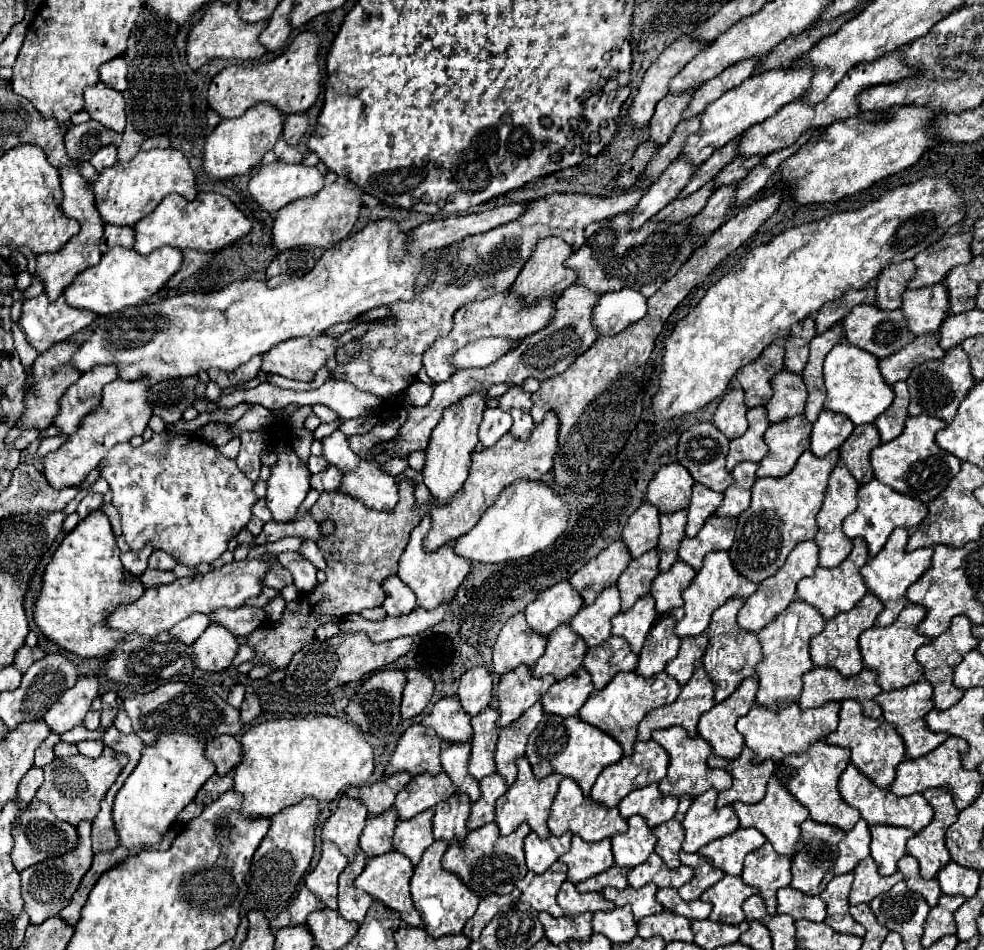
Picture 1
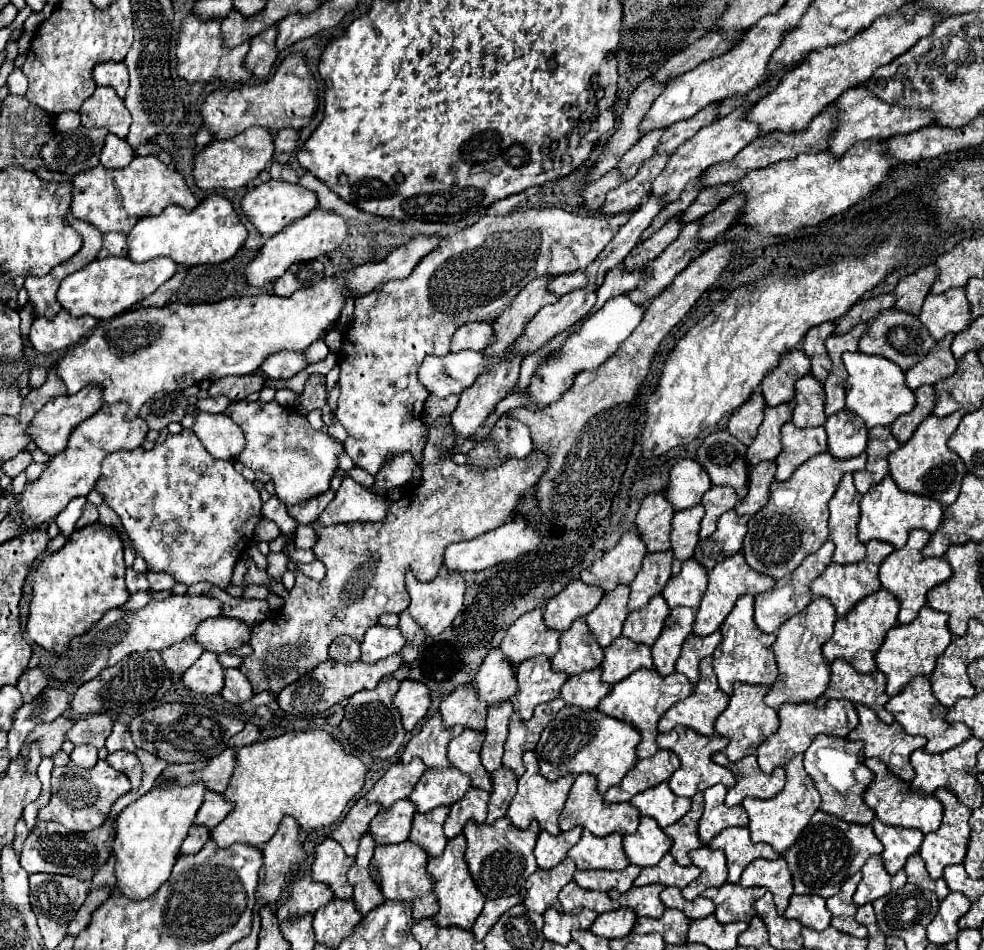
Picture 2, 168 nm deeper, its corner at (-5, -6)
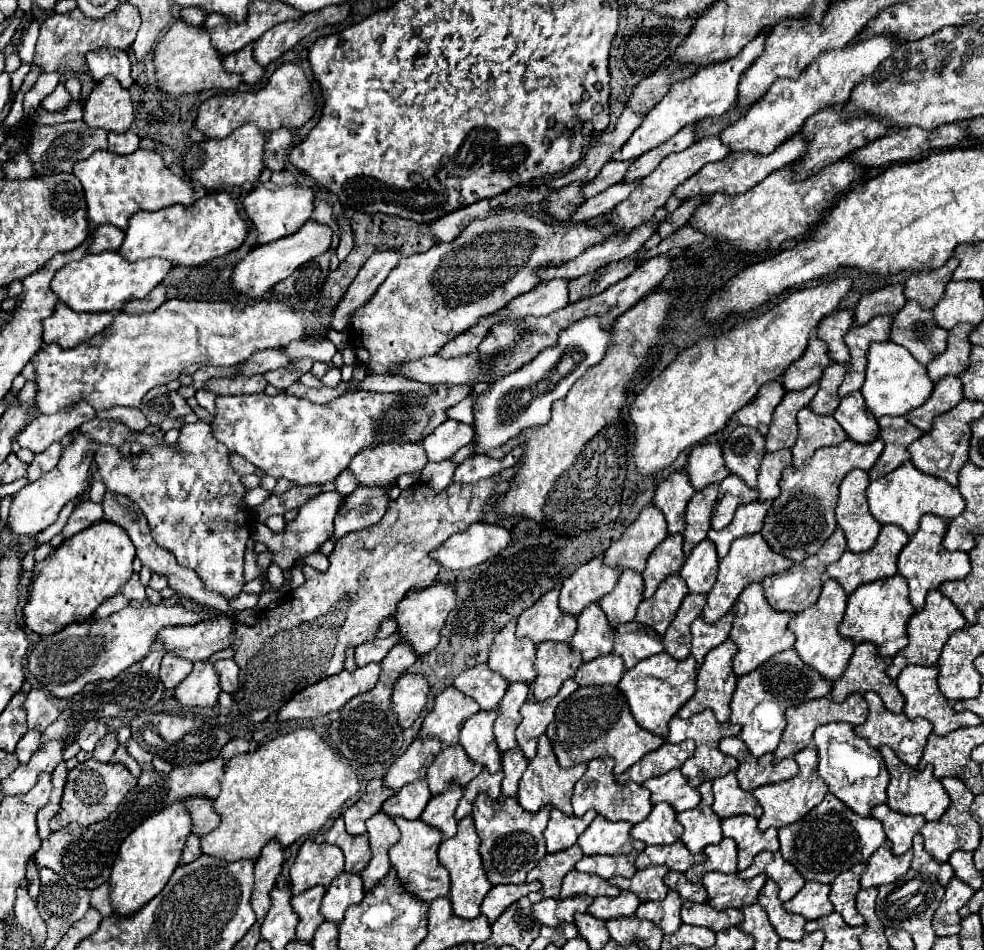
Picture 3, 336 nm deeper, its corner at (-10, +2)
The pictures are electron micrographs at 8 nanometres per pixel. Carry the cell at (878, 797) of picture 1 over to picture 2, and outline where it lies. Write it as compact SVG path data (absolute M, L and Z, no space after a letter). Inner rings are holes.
M867 758L865 766L873 772L873 782L867 786L863 792L865 804L875 812L875 818L879 818L883 824L891 826L903 826L903 828L917 828L923 834L929 834L941 826L943 818L943 806L937 802L935 796L925 796L925 794L911 794L909 784L899 782L899 778L891 776L887 766L879 762L877 758Z

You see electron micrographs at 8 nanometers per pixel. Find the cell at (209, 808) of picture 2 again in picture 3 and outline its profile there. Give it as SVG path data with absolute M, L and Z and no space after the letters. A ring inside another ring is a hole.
M188 798L186 808L188 808L188 814L192 818L190 832L196 836L204 836L220 824L218 822L220 818L212 810L212 802L208 802L208 798Z

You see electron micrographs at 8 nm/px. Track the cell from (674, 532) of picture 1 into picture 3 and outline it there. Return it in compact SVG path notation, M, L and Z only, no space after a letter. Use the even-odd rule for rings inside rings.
M710 484L698 490L686 508L686 532L684 532L684 554L688 556L692 548L702 542L710 530L712 508L718 500L718 484Z

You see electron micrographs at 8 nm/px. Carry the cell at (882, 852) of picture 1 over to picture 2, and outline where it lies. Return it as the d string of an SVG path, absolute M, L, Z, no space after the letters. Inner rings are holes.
M877 818L871 822L871 826L875 830L875 836L885 846L885 850L881 854L885 870L889 874L897 874L905 866L905 860L919 850L921 842L923 842L923 834L913 828L885 826Z

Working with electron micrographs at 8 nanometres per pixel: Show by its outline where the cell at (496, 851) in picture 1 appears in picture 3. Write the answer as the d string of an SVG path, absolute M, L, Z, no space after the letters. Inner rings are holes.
M478 794L474 800L472 818L476 824L476 832L480 836L480 856L482 856L488 880L492 884L524 882L526 874L546 854L542 832L550 818L550 806L544 806L538 812L526 812L518 804L516 796L506 800L492 800L486 794Z

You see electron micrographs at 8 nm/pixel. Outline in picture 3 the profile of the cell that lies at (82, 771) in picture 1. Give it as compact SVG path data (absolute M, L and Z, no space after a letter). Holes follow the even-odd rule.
M94 758L78 764L72 772L68 772L60 812L56 814L56 818L52 818L50 830L58 832L58 830L66 828L72 822L76 822L84 828L88 828L90 824L102 822L104 818L108 818L118 808L118 804L124 800L124 796L134 786L136 786L136 778L120 764L102 764Z

